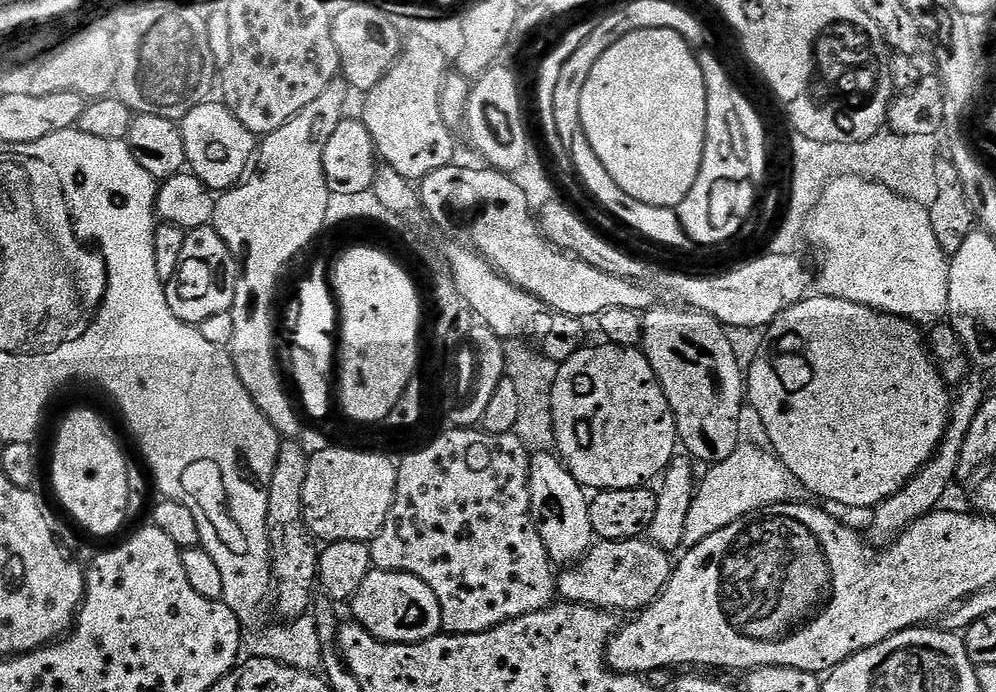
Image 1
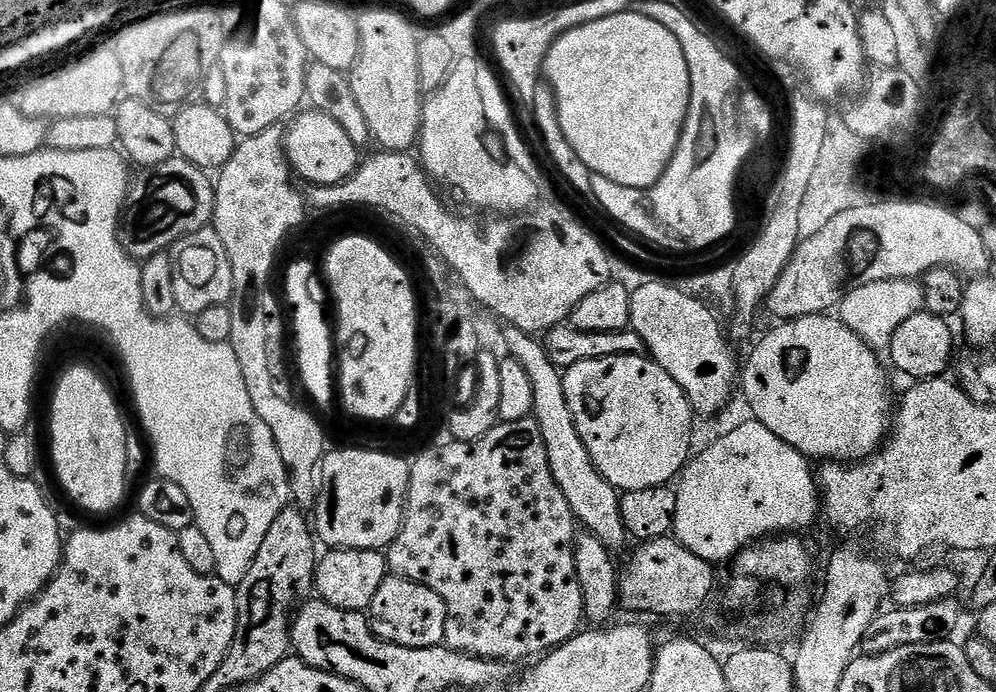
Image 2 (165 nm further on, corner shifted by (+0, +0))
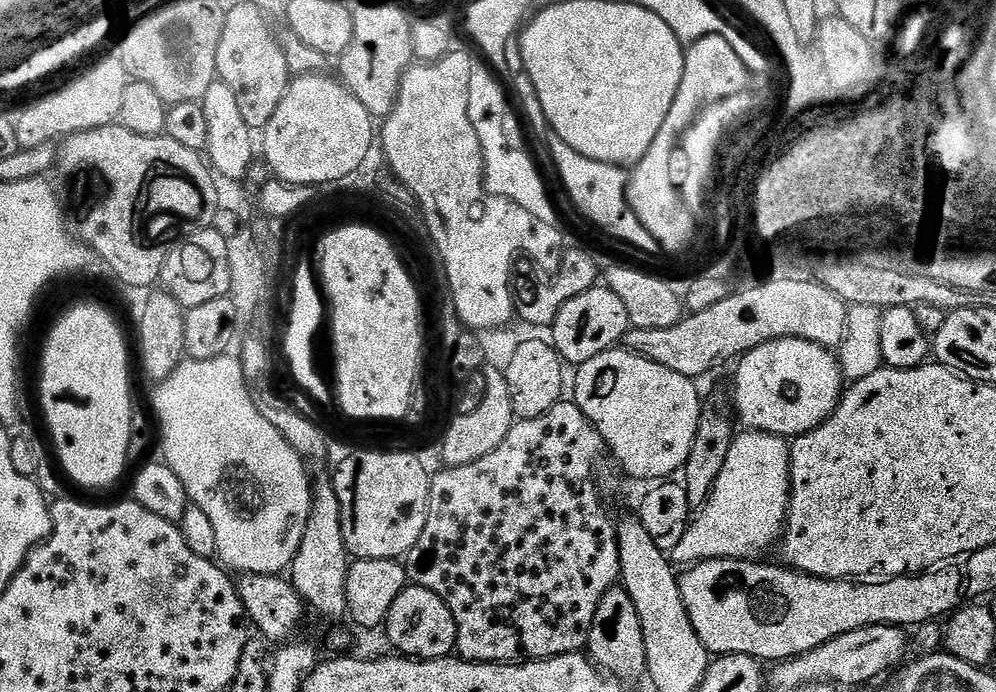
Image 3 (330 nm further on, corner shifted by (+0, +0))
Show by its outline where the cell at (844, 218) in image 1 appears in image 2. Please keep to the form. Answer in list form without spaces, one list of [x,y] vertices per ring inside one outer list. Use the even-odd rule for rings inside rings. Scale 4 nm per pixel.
[[[882,280],[855,285],[838,306],[838,318],[872,349],[887,350],[894,338],[894,330],[923,307],[924,290],[916,280]]]

